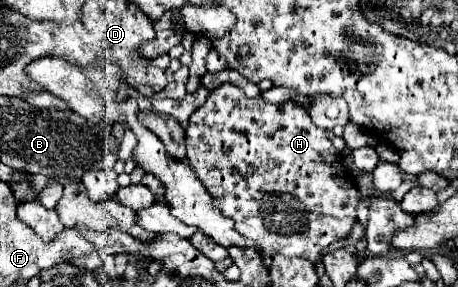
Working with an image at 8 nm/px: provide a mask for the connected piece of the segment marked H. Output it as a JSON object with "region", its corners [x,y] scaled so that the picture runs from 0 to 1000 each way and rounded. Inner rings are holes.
{"region":[[[487,289],[474,310],[461,317],[461,331],[452,338],[452,352],[417,401],[413,436],[404,449],[404,491],[408,491],[408,575],[426,596],[426,610],[434,617],[434,631],[448,645],[448,659],[456,666],[465,714],[500,763],[513,770],[513,805],[526,812],[535,833],[552,840],[552,854],[561,861],[561,875],[574,895],[600,895],[600,889],[618,889],[618,895],[662,895],[670,909],[679,909],[683,923],[692,916],[697,882],[705,882],[710,861],[718,861],[723,847],[749,833],[766,798],[771,777],[779,770],[779,707],[784,707],[784,666],[771,638],[771,624],[753,603],[749,575],[745,575],[745,540],[740,526],[727,512],[727,498],[714,484],[710,449],[692,443],[679,408],[644,359],[618,359],[618,366],[583,359],[574,352],[574,338],[539,338],[522,303],[504,296],[504,289]]]}

